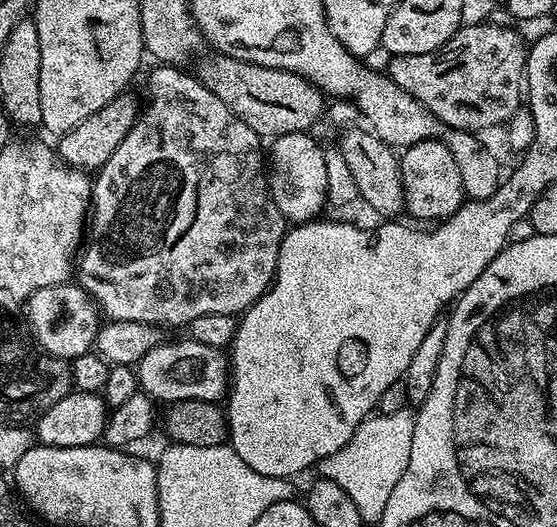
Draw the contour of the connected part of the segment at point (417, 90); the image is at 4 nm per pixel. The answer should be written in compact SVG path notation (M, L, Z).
M472 23L459 27L450 41L430 53L393 55L386 74L447 127L485 133L521 109L527 62L526 40L515 26Z

